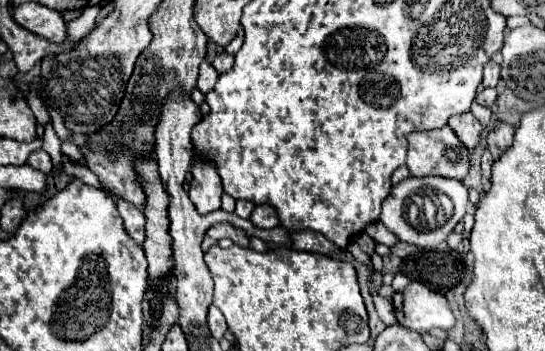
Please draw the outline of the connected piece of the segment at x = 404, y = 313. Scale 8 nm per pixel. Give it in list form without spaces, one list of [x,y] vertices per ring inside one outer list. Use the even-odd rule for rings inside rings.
[[[411,282],[403,292],[397,292],[393,306],[397,322],[415,332],[429,332],[431,328],[451,330],[455,326],[455,316],[445,296],[421,282]]]

